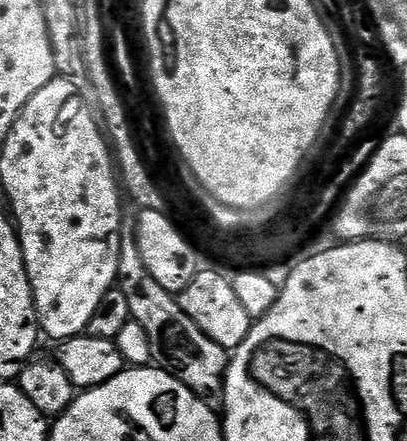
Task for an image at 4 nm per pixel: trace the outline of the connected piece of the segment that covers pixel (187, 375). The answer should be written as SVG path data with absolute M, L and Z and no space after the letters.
M124 228L119 238L119 280L117 287L129 299L131 320L145 327L145 335L149 335L149 347L153 347L152 362L158 368L172 373L178 381L185 383L189 391L193 391L204 399L222 394L223 384L227 376L229 364L228 350L222 349L185 311L181 311L179 298L174 293L165 291L153 275L149 275L149 267L145 267L145 259L141 257L141 247L135 238L134 228Z

